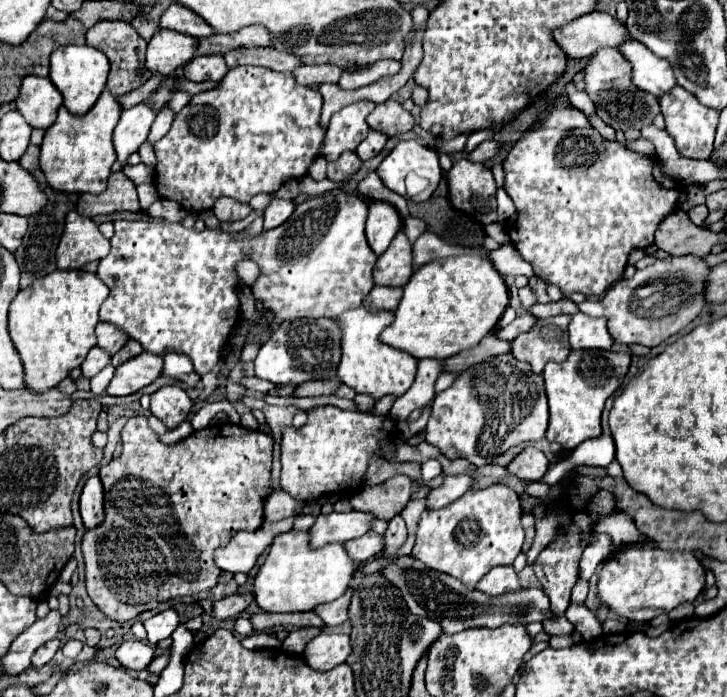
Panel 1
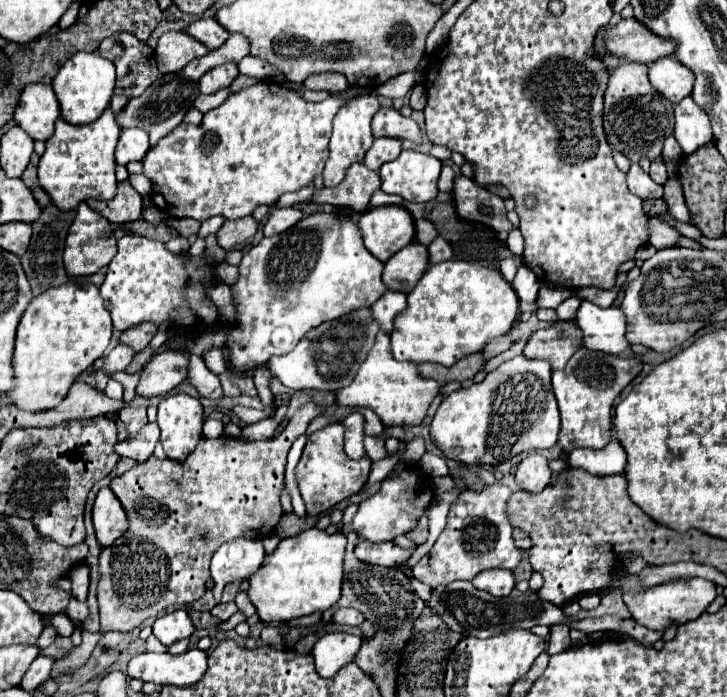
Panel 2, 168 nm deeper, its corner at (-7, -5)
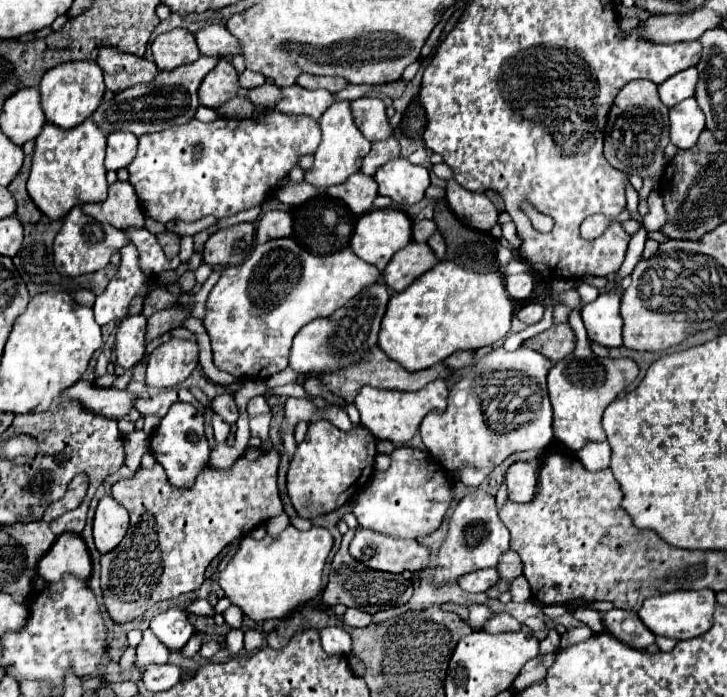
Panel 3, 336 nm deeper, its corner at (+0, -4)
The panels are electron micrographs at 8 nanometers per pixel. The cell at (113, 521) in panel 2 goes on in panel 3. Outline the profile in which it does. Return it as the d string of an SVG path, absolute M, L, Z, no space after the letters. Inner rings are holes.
M103 496L97 504L93 518L93 538L101 554L113 550L119 540L127 534L129 512L117 504L111 496Z

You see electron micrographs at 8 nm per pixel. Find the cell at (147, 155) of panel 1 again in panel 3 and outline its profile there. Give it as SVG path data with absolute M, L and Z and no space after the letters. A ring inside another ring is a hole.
M199 56L199 60L191 64L183 64L181 68L175 68L171 72L159 72L153 78L153 84L137 84L133 88L127 88L125 92L117 92L111 102L101 102L101 106L93 112L93 122L99 124L99 128L109 134L115 130L133 132L135 136L161 132L171 126L183 124L193 118L193 112L199 106L197 88L201 80L215 68L215 64L221 60L221 56Z

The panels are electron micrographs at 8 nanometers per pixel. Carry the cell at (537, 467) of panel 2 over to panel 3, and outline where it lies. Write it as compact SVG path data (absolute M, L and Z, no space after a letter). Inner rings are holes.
M515 462L507 470L507 488L513 502L529 502L535 494L537 470L529 462Z

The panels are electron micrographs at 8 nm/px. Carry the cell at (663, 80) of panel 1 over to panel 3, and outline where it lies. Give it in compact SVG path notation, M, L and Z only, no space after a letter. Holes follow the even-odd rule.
M689 68L689 70L677 72L675 76L671 76L665 82L659 84L661 102L671 108L671 106L679 104L681 100L693 96L695 82L697 82L697 68Z

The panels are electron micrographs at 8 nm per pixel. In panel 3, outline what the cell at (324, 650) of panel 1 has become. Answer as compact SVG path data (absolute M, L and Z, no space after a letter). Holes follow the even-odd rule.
M323 628L319 632L321 636L321 646L327 654L339 654L347 656L351 652L351 636L343 628Z

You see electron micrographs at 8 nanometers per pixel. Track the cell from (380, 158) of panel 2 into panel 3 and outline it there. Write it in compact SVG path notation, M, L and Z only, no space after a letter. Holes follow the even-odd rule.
M395 136L387 138L387 140L379 140L371 146L371 152L363 158L361 172L373 176L377 172L377 168L381 168L385 162L389 162L397 156L399 156L399 142Z

